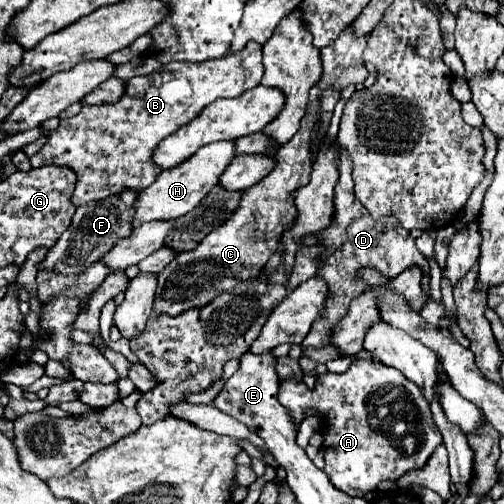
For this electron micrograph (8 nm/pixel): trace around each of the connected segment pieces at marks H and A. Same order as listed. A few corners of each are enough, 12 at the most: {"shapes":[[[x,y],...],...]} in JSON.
{"shapes":[[[234,143],[202,147],[138,193],[134,219],[186,215],[234,159]],[[398,369],[280,383],[296,425],[322,421],[324,471],[364,497],[442,443]]]}

